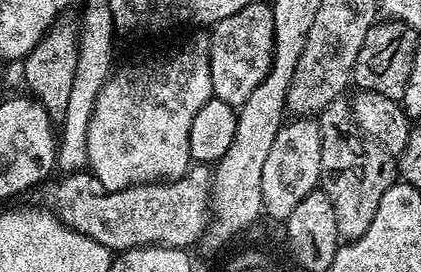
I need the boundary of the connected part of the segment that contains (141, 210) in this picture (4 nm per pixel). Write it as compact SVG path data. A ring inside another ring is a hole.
M192 165L180 178L99 194L95 194L97 183L90 173L71 172L64 178L67 179L55 190L54 213L66 226L97 240L97 244L112 252L144 244L187 248L199 233L204 233L212 193L212 171L206 165Z

